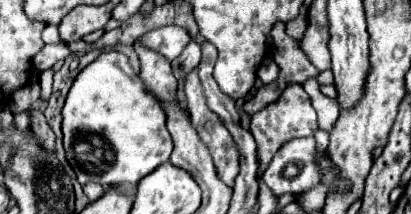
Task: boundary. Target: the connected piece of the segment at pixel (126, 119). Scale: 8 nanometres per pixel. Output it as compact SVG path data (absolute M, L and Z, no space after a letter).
M116 50L100 54L92 64L88 64L74 80L66 104L62 108L62 134L66 160L76 172L80 184L96 182L102 186L120 186L120 184L138 184L146 174L156 170L160 164L168 162L172 154L172 138L166 130L166 114L160 108L160 102L152 98L140 78L128 64L128 58Z

